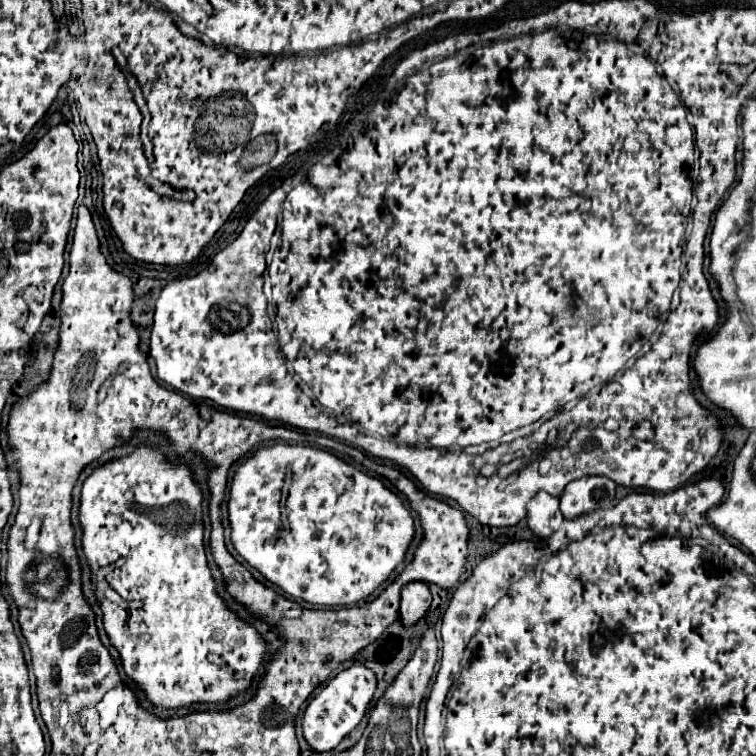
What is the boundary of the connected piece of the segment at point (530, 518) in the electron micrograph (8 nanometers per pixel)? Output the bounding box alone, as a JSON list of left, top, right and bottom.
[527,492,563,538]

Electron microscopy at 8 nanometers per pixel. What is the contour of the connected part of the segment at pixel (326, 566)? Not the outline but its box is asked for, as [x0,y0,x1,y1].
[229,444,415,606]

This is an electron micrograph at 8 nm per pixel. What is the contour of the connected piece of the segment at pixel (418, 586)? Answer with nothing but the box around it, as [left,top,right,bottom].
[401,582,431,628]

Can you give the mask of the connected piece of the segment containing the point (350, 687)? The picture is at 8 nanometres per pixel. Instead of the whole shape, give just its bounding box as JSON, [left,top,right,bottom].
[303,664,377,752]

